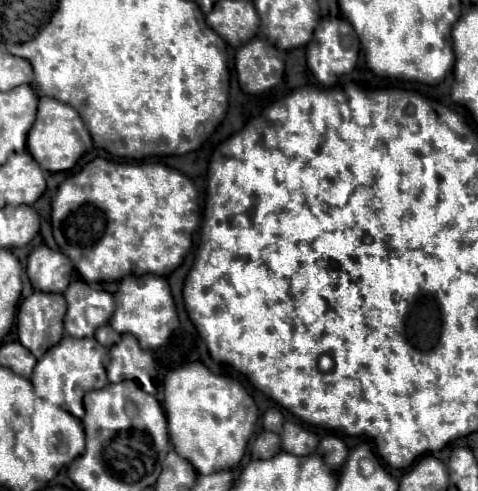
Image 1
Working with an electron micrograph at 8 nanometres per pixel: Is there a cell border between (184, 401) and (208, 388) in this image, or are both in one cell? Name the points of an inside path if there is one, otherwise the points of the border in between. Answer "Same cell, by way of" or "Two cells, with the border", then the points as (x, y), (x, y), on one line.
Same cell, by way of (196, 395)

